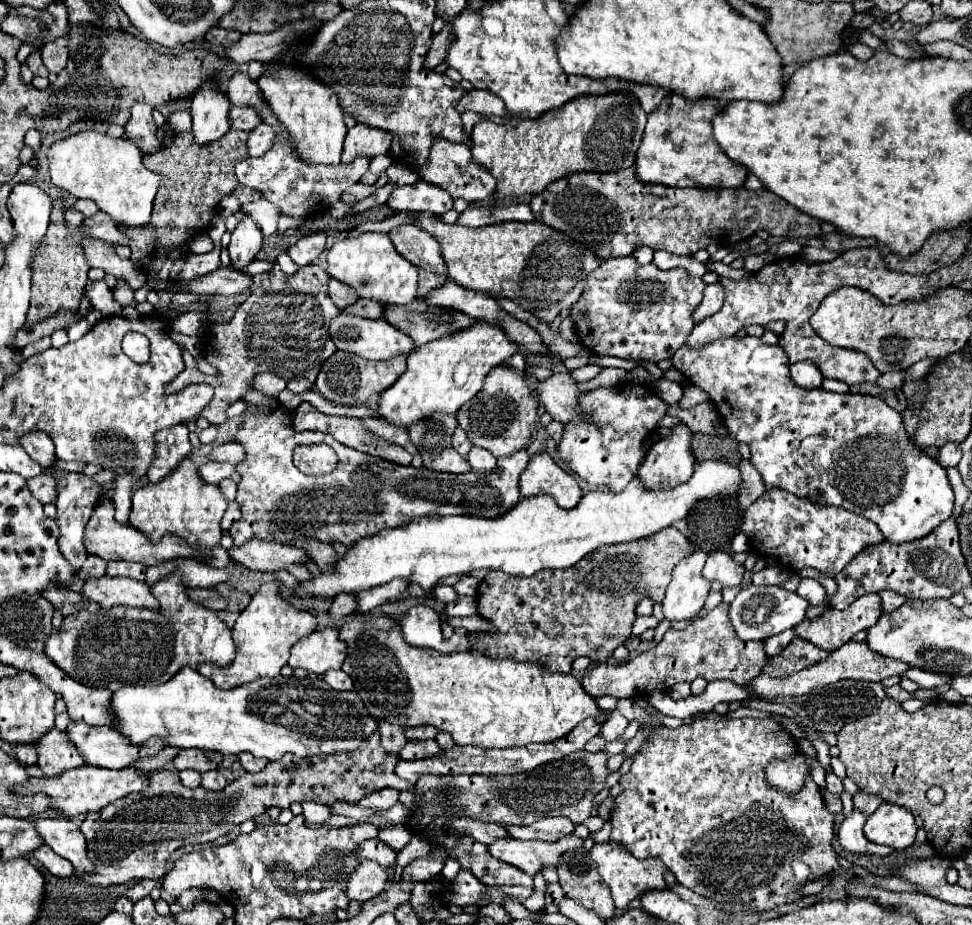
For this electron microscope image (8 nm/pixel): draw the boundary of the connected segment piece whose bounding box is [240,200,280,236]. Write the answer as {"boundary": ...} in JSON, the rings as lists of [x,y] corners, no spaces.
{"boundary":[[[258,200],[258,202],[248,202],[248,204],[242,204],[240,206],[240,212],[244,214],[250,214],[252,220],[256,222],[256,226],[260,228],[260,232],[264,236],[270,236],[274,234],[276,230],[276,224],[278,224],[278,208],[266,200]]]}

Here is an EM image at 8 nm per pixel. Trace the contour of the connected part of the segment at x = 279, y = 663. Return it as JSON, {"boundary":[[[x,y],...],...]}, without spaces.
{"boundary":[[[280,580],[266,582],[252,596],[252,600],[244,608],[244,612],[240,612],[240,616],[232,628],[234,644],[238,646],[238,658],[234,660],[234,664],[228,666],[226,670],[206,664],[206,666],[200,666],[198,672],[202,676],[206,676],[208,680],[212,680],[212,684],[220,690],[230,690],[230,688],[248,684],[258,678],[276,678],[276,676],[280,676],[280,670],[288,664],[290,648],[300,638],[312,634],[316,628],[318,628],[316,616],[290,604],[280,588]]]}

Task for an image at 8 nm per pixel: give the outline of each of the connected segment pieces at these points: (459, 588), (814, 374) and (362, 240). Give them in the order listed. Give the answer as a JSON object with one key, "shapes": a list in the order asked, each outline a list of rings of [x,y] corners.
{"shapes":[[[[464,574],[464,576],[454,584],[454,590],[456,590],[458,594],[462,594],[462,596],[476,596],[478,584],[480,584],[478,578],[474,578],[474,576],[470,576],[470,574]]],[[[798,362],[790,366],[790,378],[794,382],[798,382],[800,388],[818,388],[822,382],[822,374],[818,370],[818,366],[814,366],[812,362]]],[[[364,232],[358,238],[340,238],[328,250],[326,270],[338,282],[352,286],[360,298],[370,298],[380,304],[408,304],[416,298],[418,268],[396,252],[388,234]]]]}

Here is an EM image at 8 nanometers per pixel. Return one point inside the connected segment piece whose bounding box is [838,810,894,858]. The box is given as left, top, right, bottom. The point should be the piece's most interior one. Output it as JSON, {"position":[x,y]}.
{"position":[850,836]}

